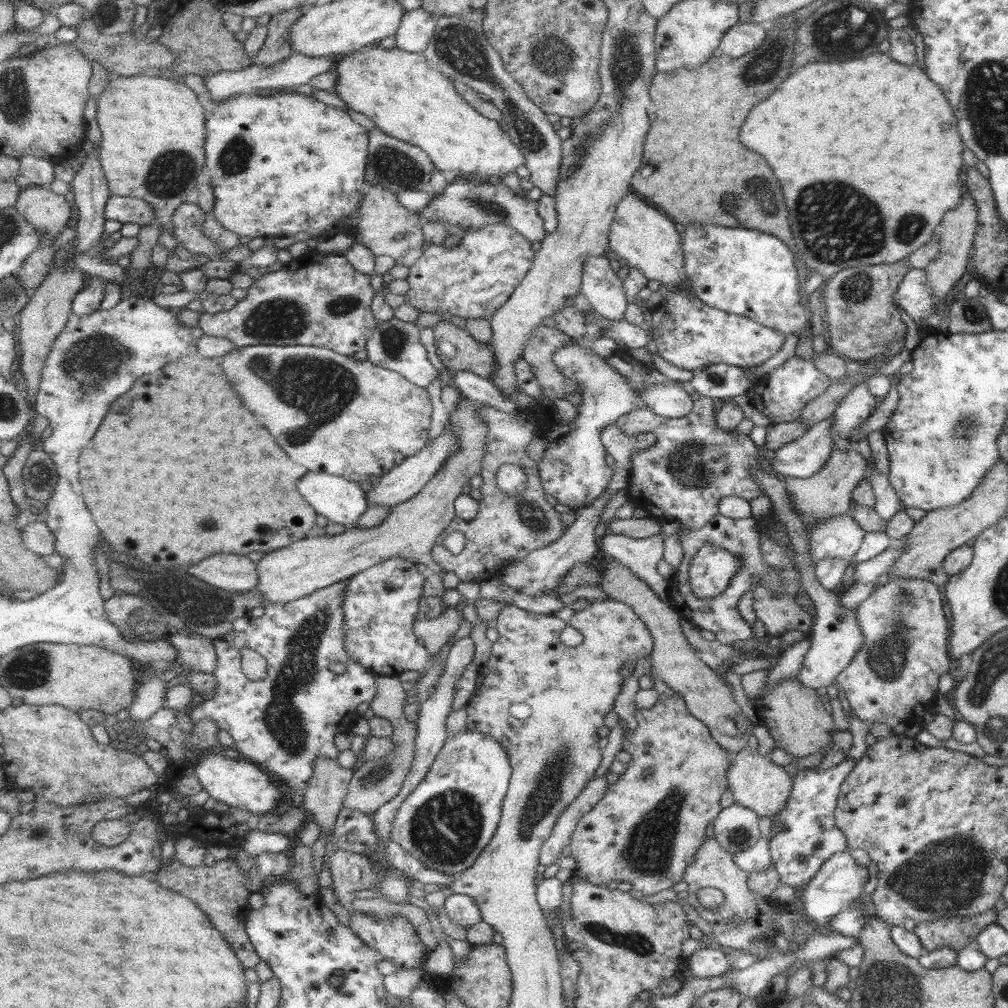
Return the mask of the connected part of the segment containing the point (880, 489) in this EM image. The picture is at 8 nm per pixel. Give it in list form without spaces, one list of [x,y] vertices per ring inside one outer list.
[[[870,469],[868,476],[865,478],[871,484],[873,493],[876,497],[873,509],[883,518],[890,520],[898,511],[903,510],[904,506],[896,496],[887,476],[878,474]]]

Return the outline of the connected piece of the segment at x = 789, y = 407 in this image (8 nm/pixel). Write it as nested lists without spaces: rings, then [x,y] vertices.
[[[794,356],[770,374],[760,376],[752,383],[752,394],[756,394],[756,408],[772,423],[795,421],[802,414],[808,402],[822,395],[831,386],[831,379],[816,368],[812,360]]]

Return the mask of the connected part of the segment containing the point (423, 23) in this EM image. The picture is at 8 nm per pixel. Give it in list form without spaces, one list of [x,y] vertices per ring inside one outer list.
[[[424,7],[407,12],[396,35],[397,46],[401,49],[422,53],[438,32],[439,18]]]

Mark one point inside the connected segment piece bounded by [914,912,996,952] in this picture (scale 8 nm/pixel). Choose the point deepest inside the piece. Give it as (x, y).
(955, 933)

